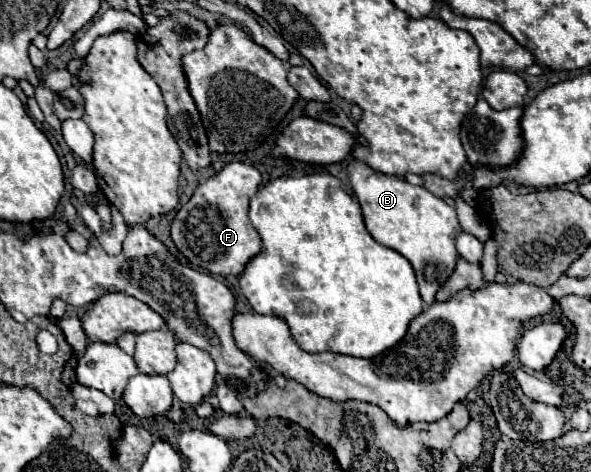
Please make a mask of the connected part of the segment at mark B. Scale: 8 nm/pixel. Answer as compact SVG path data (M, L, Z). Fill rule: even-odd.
M352 159L348 163L348 177L360 201L366 229L378 243L402 253L410 261L410 265L416 269L420 295L426 305L432 305L436 293L448 281L458 261L454 241L460 231L460 223L454 207L424 187L374 171L360 159Z

